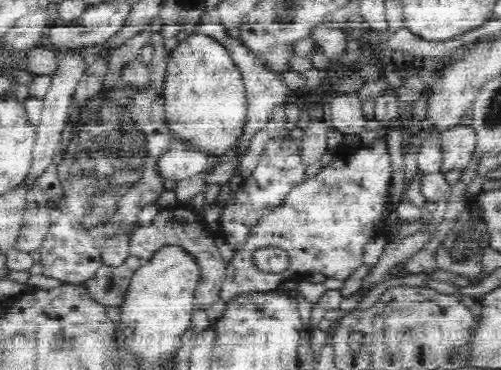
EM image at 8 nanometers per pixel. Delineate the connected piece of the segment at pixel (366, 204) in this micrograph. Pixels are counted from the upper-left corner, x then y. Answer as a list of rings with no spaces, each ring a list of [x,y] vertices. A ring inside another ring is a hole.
[[[378,139],[370,146],[362,146],[358,148],[356,151],[343,151],[341,155],[337,156],[334,160],[332,160],[327,166],[323,167],[317,175],[314,177],[304,179],[302,184],[298,184],[294,188],[290,189],[290,192],[286,194],[285,199],[282,202],[271,209],[270,212],[267,212],[265,215],[262,215],[250,228],[249,235],[246,237],[246,240],[234,249],[234,255],[225,266],[225,277],[221,286],[221,302],[230,303],[234,298],[238,298],[238,296],[242,296],[242,294],[253,294],[253,293],[262,293],[265,291],[271,291],[276,287],[279,287],[280,282],[286,281],[288,278],[292,278],[292,273],[302,273],[302,272],[321,272],[327,277],[332,278],[341,278],[346,279],[354,270],[356,270],[363,263],[363,245],[366,244],[370,239],[381,236],[385,234],[385,229],[382,228],[382,224],[384,222],[384,217],[382,212],[386,210],[386,202],[388,200],[388,186],[391,184],[391,163],[390,157],[386,153],[386,143],[385,140]],[[260,247],[278,247],[283,251],[286,251],[287,258],[289,259],[288,269],[284,269],[280,272],[266,273],[262,270],[258,270],[251,262],[252,254],[256,249]]]

